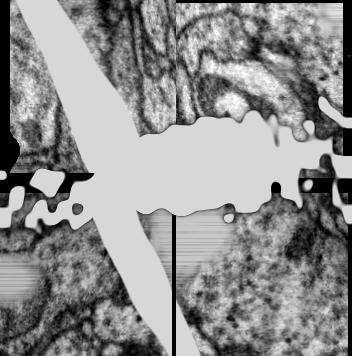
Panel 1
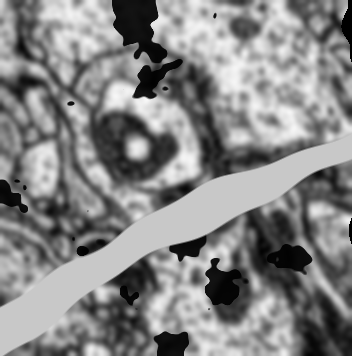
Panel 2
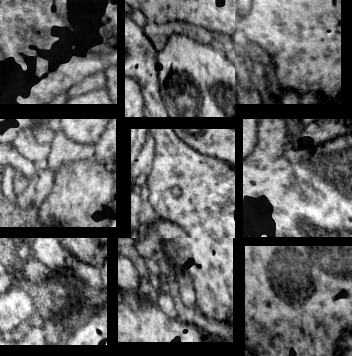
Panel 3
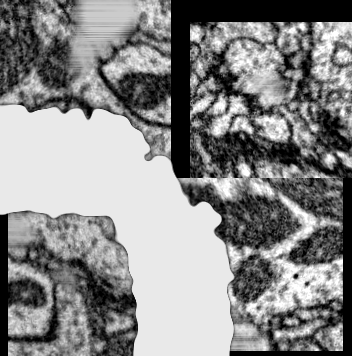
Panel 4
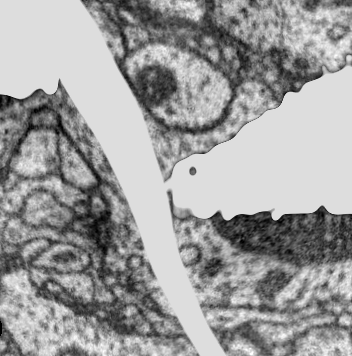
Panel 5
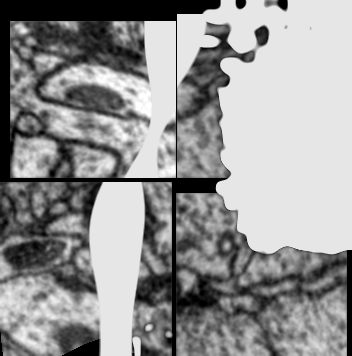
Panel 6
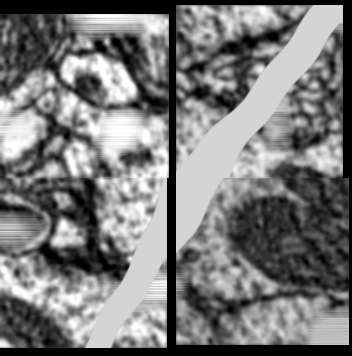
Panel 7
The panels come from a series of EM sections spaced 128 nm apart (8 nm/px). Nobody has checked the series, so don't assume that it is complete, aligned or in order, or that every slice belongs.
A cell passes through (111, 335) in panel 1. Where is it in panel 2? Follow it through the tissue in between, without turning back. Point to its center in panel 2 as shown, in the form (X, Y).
(97, 354)

